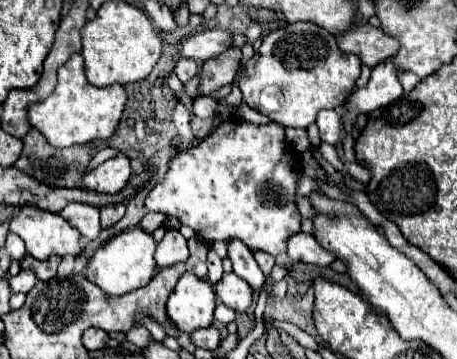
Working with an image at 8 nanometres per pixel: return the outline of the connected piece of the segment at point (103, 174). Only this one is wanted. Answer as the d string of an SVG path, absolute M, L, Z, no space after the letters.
M116 155L114 159L108 159L94 171L86 173L82 179L82 187L96 193L118 193L126 187L130 175L130 159L126 155Z

